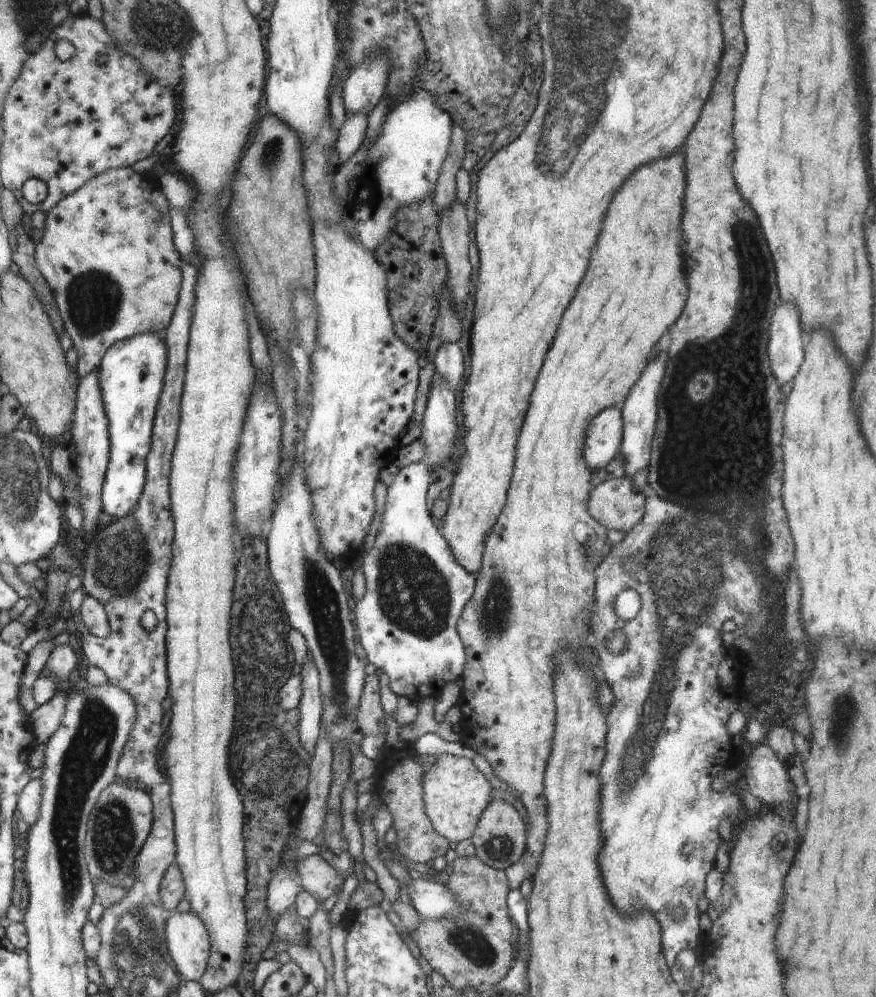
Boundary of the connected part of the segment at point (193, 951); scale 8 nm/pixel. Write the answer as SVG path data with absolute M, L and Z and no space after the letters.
M172 912L166 921L165 935L177 971L187 981L199 980L211 947L205 924L194 913Z

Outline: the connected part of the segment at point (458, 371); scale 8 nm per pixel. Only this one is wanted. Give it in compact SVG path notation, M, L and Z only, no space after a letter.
M456 343L442 344L434 357L436 372L447 382L453 393L461 388L464 376L464 359Z

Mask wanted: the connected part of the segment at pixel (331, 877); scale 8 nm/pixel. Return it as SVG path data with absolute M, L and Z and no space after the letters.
M320 855L303 858L297 871L301 876L302 890L320 902L338 893L345 881Z

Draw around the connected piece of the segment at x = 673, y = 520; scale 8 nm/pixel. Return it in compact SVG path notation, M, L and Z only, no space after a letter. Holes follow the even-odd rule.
M658 497L658 498L647 498L647 499L646 499L646 500L645 500L645 511L644 511L644 514L645 514L645 515L644 515L644 516L643 516L643 519L642 519L642 520L641 520L641 521L640 521L640 522L638 522L638 524L636 524L636 526L635 526L635 527L634 527L634 528L632 528L632 530L631 530L631 531L628 531L628 532L627 532L627 533L626 533L626 534L625 534L625 537L624 537L624 538L623 538L623 539L622 539L622 540L621 540L621 541L620 541L620 542L618 542L618 543L616 543L616 544L614 544L614 545L612 545L612 547L611 547L611 549L610 549L610 552L609 552L609 553L608 553L608 554L607 554L607 555L606 555L606 556L605 556L605 559L604 559L604 560L603 560L603 561L602 561L602 562L601 562L601 563L600 563L600 564L599 564L599 565L598 565L598 566L597 566L597 567L596 567L596 568L595 568L595 596L596 596L596 598L595 598L595 599L594 599L594 600L593 600L593 608L592 608L592 609L591 609L591 618L590 618L590 620L591 620L591 634L590 634L590 635L589 635L589 638L588 638L588 639L589 639L589 642L590 642L590 645L592 645L592 646L593 646L593 650L594 650L594 651L596 651L596 654L597 654L597 660L598 660L598 661L597 661L597 663L598 663L598 664L599 664L599 667L600 667L600 668L601 668L601 671L602 671L602 672L603 672L603 678L604 678L604 679L605 679L605 680L606 680L606 681L607 681L607 683L608 683L608 684L609 684L609 685L610 685L610 688L611 688L611 691L612 691L612 694L613 694L613 695L614 695L614 700L613 700L613 703L612 703L612 704L611 704L611 708L610 708L610 709L608 709L608 710L607 710L607 711L606 711L606 714L605 714L605 720L606 720L606 722L607 722L607 731L606 731L606 736L605 736L605 748L606 748L606 750L605 750L605 752L606 752L606 754L605 754L605 756L606 756L606 758L604 758L604 760L603 760L603 762L604 762L604 764L602 764L602 768L600 768L600 776L602 776L602 782L600 782L600 784L602 784L602 794L600 794L600 800L602 800L602 810L600 810L600 816L598 816L598 818L600 818L600 828L602 828L602 840L604 840L604 848L602 848L602 850L600 850L600 872L602 872L602 880L604 880L604 884L606 884L606 892L608 892L608 898L610 898L610 900L612 900L612 904L616 904L616 910L618 910L618 912L622 912L622 914L628 914L628 912L633 912L633 911L648 911L648 912L649 912L649 913L652 913L652 914L653 914L653 915L654 915L654 918L655 918L655 919L656 919L656 920L657 920L657 921L658 921L658 922L659 922L659 925L660 925L660 926L661 926L661 943L662 943L662 944L663 944L663 953L664 953L664 956L665 956L665 959L666 959L666 960L667 960L667 965L668 965L668 966L669 966L669 968L671 968L671 967L672 967L672 966L674 966L674 963L675 963L675 960L676 960L676 955L677 955L677 954L678 954L678 953L679 953L679 952L680 952L680 951L681 951L681 950L684 950L684 949L686 949L686 948L689 948L689 949L693 949L693 950L696 950L696 943L697 943L697 942L698 942L698 936L700 936L700 931L701 931L701 930L700 930L700 926L699 926L699 925L698 925L698 921L699 921L699 917L698 917L698 916L699 916L699 913L700 913L700 912L699 912L699 911L698 911L698 904L697 904L697 902L698 902L698 897L699 897L699 896L700 896L700 895L702 895L702 893L704 893L704 892L705 892L705 880L706 880L706 877L707 877L707 874L708 874L708 873L709 873L709 872L710 872L710 871L711 871L711 868L712 868L712 867L714 867L714 866L715 866L715 858L716 858L716 850L718 850L718 845L719 845L719 844L720 844L720 843L721 843L721 842L722 842L722 839L721 839L721 837L720 837L720 834L719 834L719 833L718 833L718 826L719 826L719 824L720 824L720 821L721 821L721 820L724 820L724 818L730 818L730 821L731 821L731 823L732 823L732 826L733 826L733 824L734 824L734 821L735 821L735 820L737 820L737 814L738 814L738 810L739 810L739 808L740 808L740 800L739 800L739 798L738 798L738 796L737 796L737 794L738 794L738 793L740 793L740 791L739 791L739 790L738 790L738 789L737 789L737 788L736 788L736 786L735 786L735 783L736 783L736 782L734 782L734 784L731 784L731 785L730 785L730 787L729 787L729 788L727 788L727 789L725 789L725 790L724 790L724 792L722 792L722 793L718 793L718 792L716 792L716 791L714 791L714 790L712 790L712 789L711 789L711 783L712 783L712 781L713 781L713 780L714 780L714 778L716 778L716 776L718 776L718 774L720 774L720 772L722 772L722 771L723 771L723 770L725 770L725 769L726 769L726 767L727 767L727 765L726 765L726 761L727 761L727 760L728 760L728 756L729 756L729 752L730 752L730 751L731 751L731 750L730 750L730 748L732 748L732 746L731 746L731 745L732 745L732 742L731 742L731 741L732 741L732 737L730 737L730 736L729 736L729 735L728 735L728 730L726 730L726 722L727 722L727 720L728 720L728 718L729 718L729 716L730 716L730 715L731 715L731 714L730 714L730 712L734 712L734 710L736 710L736 702L734 702L734 698L735 698L735 696L734 696L734 694L732 694L732 692L731 692L731 690L730 690L730 684L732 684L732 690L734 690L734 688L736 688L736 678L734 678L734 676L736 676L736 670L734 670L734 668L736 668L736 666L734 666L734 660L732 660L732 668L730 668L730 656L728 656L728 646L730 646L730 644L732 644L732 640L734 640L734 636L732 636L732 634L734 634L734 632L738 632L738 637L739 637L739 634L740 634L740 633L741 633L741 631L742 631L742 630L743 630L743 631L744 631L744 630L748 630L748 634L749 634L749 635L750 635L750 636L756 636L756 635L757 635L757 634L761 634L761 632L762 632L762 628L764 628L764 627L765 627L765 626L768 626L768 622L767 622L767 621L766 621L766 618L768 618L768 615L770 615L770 614L768 614L768 612L769 612L769 610L768 610L768 606L766 606L766 602L760 602L760 600L762 600L762 596L764 596L764 590L766 590L766 588L765 588L765 587L764 587L764 585L763 585L763 584L762 584L762 574L764 574L764 573L763 573L763 572L762 572L762 570L758 570L758 569L757 569L757 567L755 567L755 565L754 565L754 564L753 564L753 562L752 562L752 561L749 561L749 560L748 560L748 558L746 558L746 562L744 562L744 558L742 558L742 556L740 556L740 552L738 552L738 542L736 542L736 540L734 540L734 536L732 536L732 534L728 534L728 522L724 522L724 524L722 524L722 518L718 518L718 516L716 516L716 518L714 518L714 516L700 516L700 518L698 518L698 516L696 516L696 520L694 520L694 516L692 516L692 514L690 514L690 510L686 510L686 508L680 508L680 506L676 506L676 504L674 504L674 502L672 502L672 501L667 501L667 500L664 500L664 499L661 499L661 498L660 498L660 497ZM627 556L633 556L633 557L634 557L634 558L635 558L635 559L636 559L636 562L637 562L637 563L638 563L638 568L637 568L637 569L636 569L636 572L633 572L633 573L627 573L627 572L626 572L626 569L625 569L625 568L624 568L624 567L623 567L623 558L624 558L624 557L627 557ZM626 589L632 589L632 590L635 590L635 591L636 591L636 592L637 592L637 593L638 593L638 594L639 594L639 595L640 595L640 598L641 598L641 609L640 609L640 612L638 612L638 614L637 614L637 615L636 615L636 616L635 616L635 617L634 617L634 618L633 618L633 619L632 619L632 620L631 620L631 621L623 621L623 620L622 620L622 619L621 619L621 618L620 618L620 617L617 617L617 614L616 614L616 613L615 613L615 610L614 610L614 609L613 609L613 602L614 602L614 599L615 599L615 598L616 598L616 596L618 596L618 593L621 593L621 592L622 592L622 591L623 591L623 590L626 590ZM744 617L747 617L747 618L750 618L750 619L749 619L749 621L748 621L748 622L747 622L747 623L743 623L743 619L744 619ZM726 624L728 624L728 626L730 626L730 630L726 630L726 628L724 628L724 626L726 626ZM613 630L614 630L614 631L615 631L615 630L623 630L623 631L624 631L624 634L625 634L625 635L626 635L626 640L627 640L627 647L626 647L626 648L625 648L625 649L624 649L624 650L623 650L623 651L622 651L622 652L621 652L621 653L618 653L618 654L616 654L616 653L614 653L614 654L612 654L612 653L611 653L611 652L610 652L610 649L607 649L607 648L606 648L606 640L607 640L607 633L610 633L610 634L612 634L612 632L613 632ZM726 632L732 632L732 634L730 634L730 640L724 640L724 636L722 636L722 642L720 642L720 634L726 634ZM686 844L692 844L692 846L694 846L694 850L692 850L692 853L691 853L691 854L690 854L690 855L684 855L684 854L682 854L682 848L684 848L684 846L686 846ZM677 909L681 909L681 910L682 910L682 911L683 911L683 913L682 913L682 914L681 914L681 917L677 917L677 916L676 916L676 915L675 915L675 913L676 913L676 912L677 912Z

